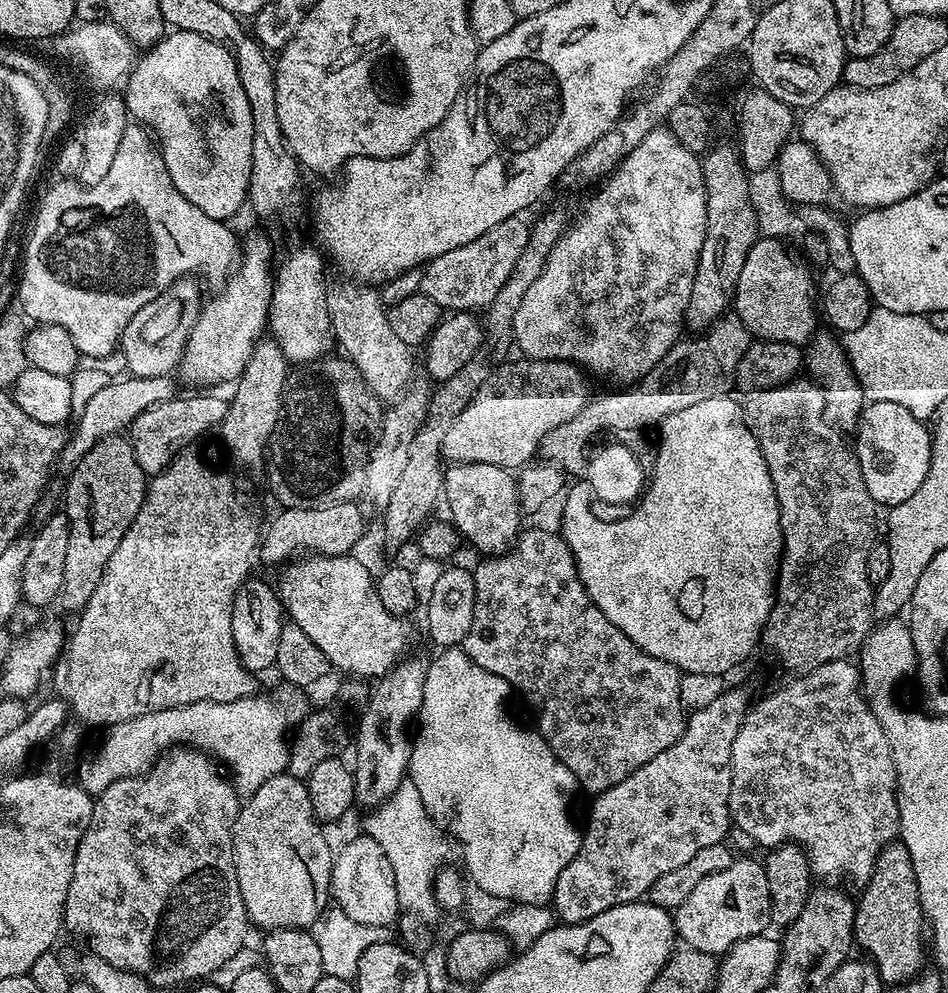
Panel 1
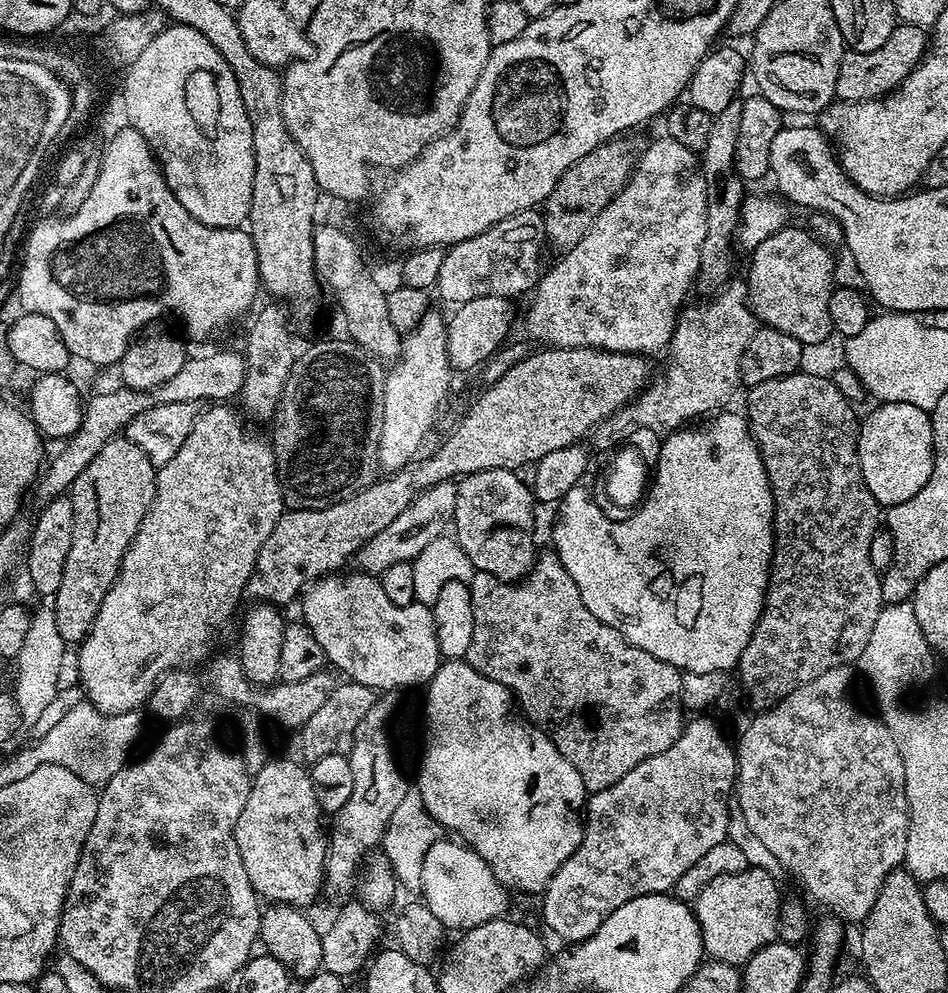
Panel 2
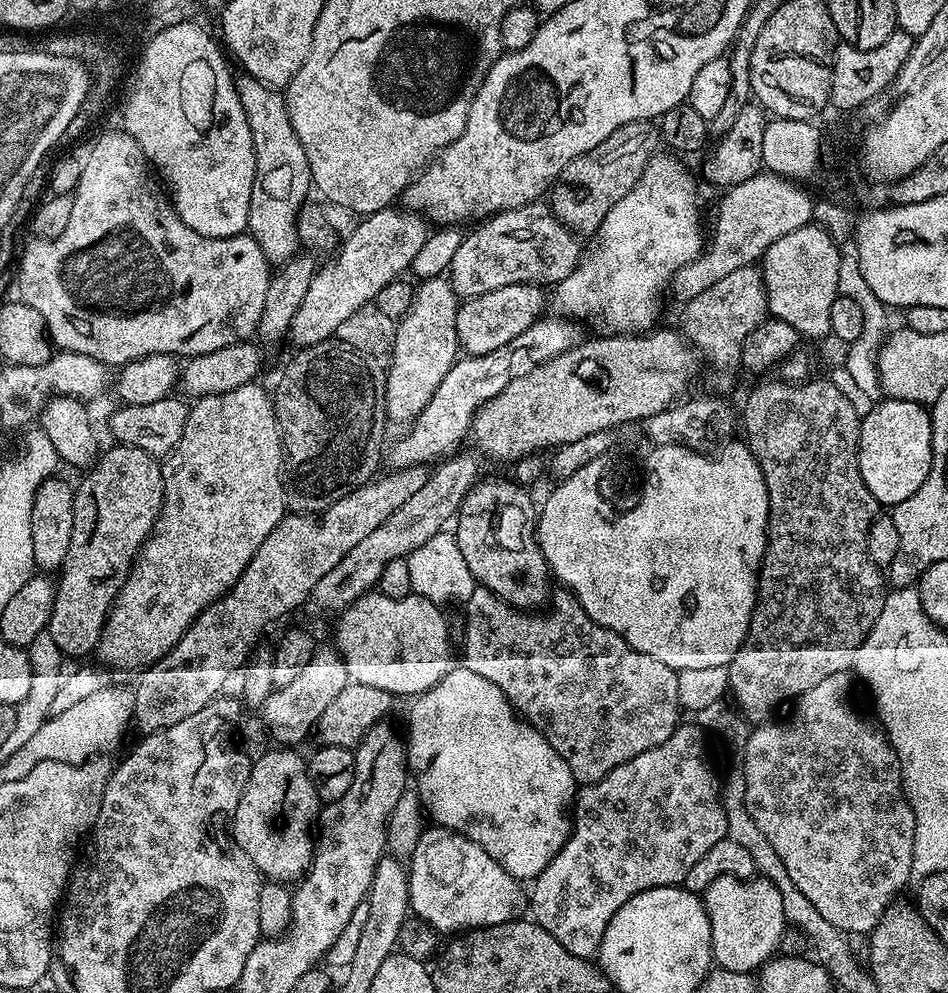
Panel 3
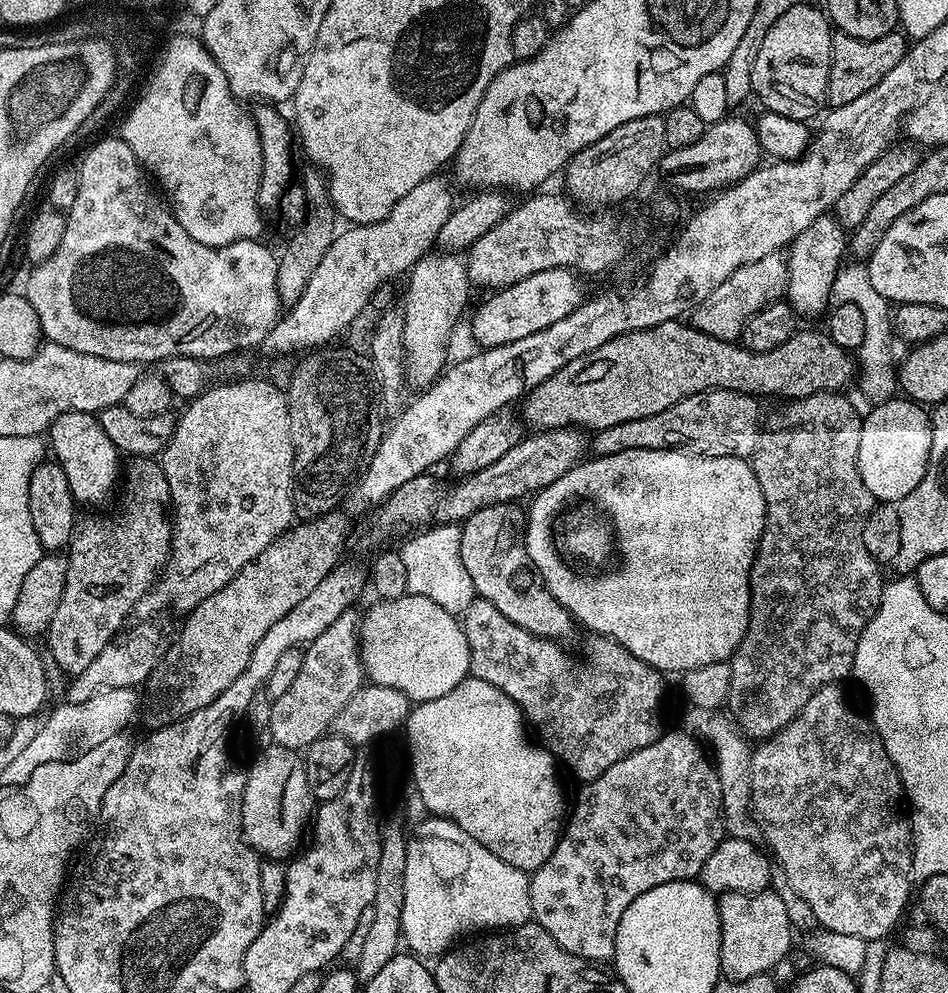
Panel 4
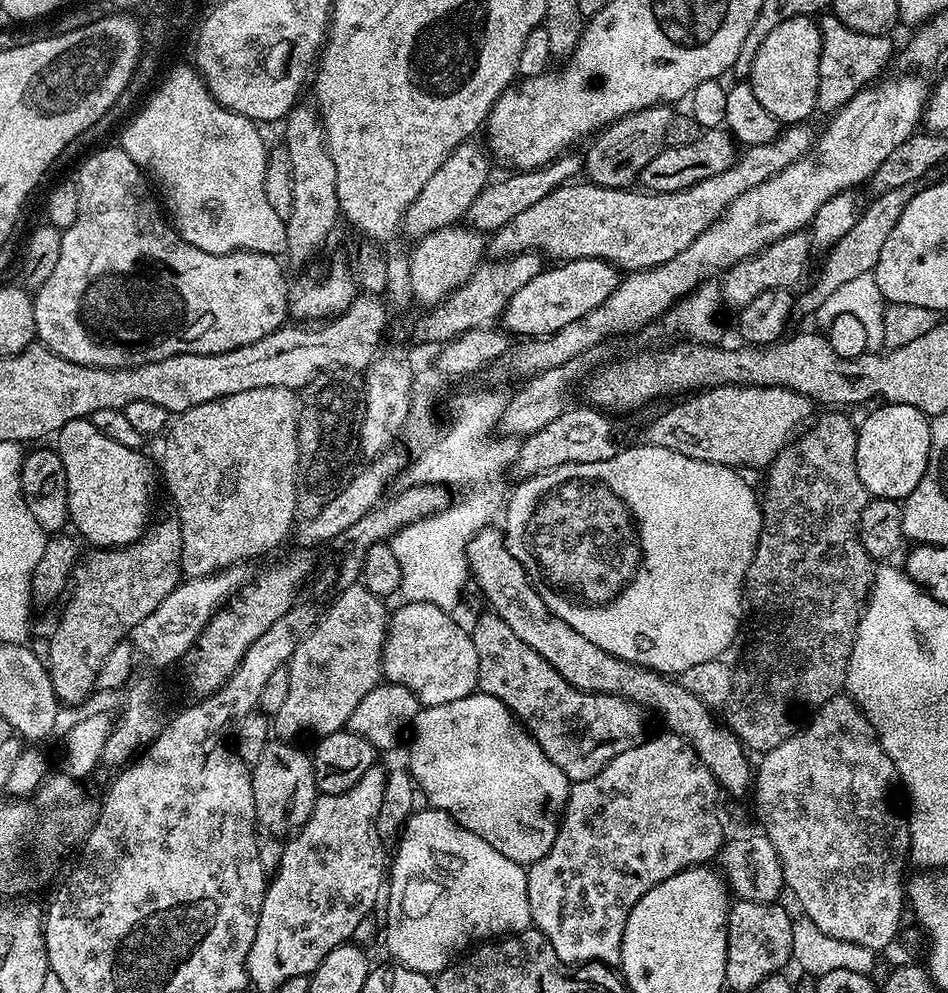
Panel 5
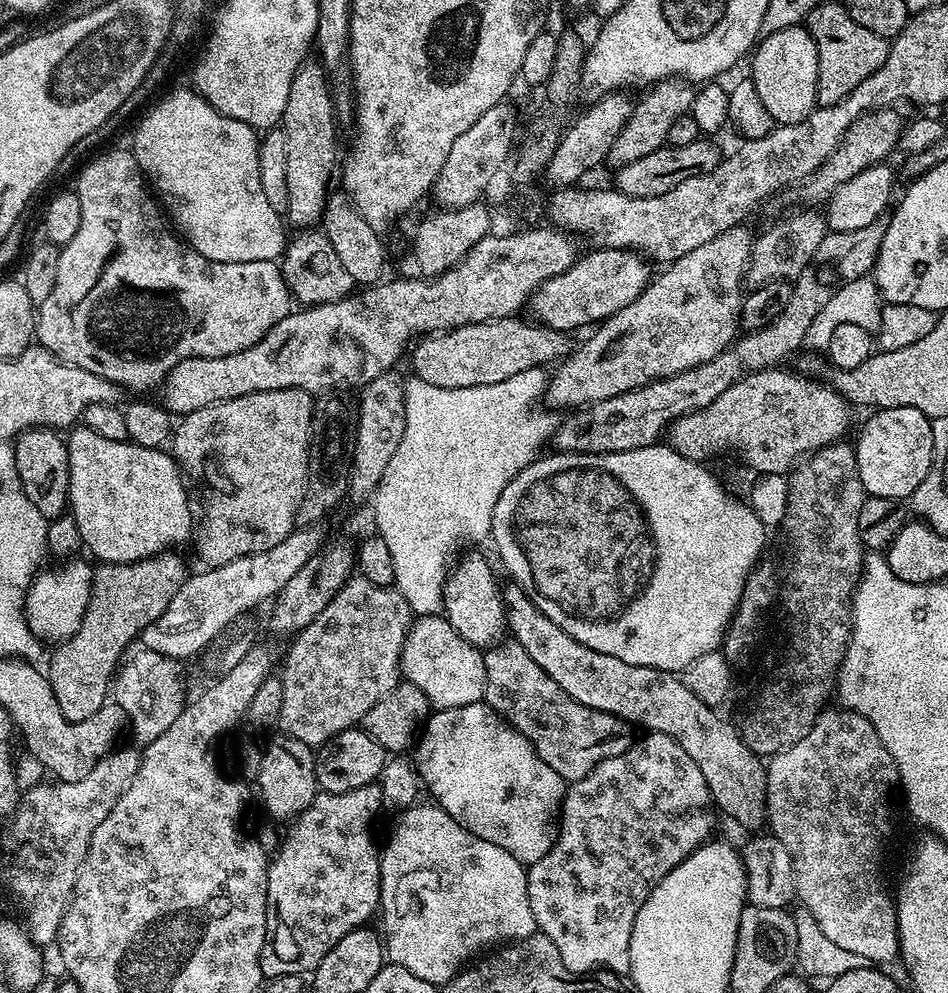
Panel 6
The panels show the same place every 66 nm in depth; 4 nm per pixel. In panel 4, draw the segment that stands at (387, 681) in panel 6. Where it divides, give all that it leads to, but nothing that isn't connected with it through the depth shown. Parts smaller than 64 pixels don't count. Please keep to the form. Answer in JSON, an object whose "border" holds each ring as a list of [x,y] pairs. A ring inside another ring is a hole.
{"border":[[[356,610],[344,612],[340,618],[335,619],[334,626],[322,630],[322,634],[318,634],[318,638],[314,638],[311,644],[303,649],[304,657],[302,658],[302,670],[298,670],[298,678],[294,678],[294,686],[290,686],[290,690],[286,690],[286,694],[282,694],[280,700],[272,700],[272,723],[270,736],[271,743],[282,748],[294,748],[297,750],[306,750],[314,742],[318,742],[323,736],[329,735],[333,722],[338,718],[338,714],[342,710],[342,706],[346,706],[346,702],[350,702],[350,698],[354,698],[354,694],[365,683],[364,664],[360,660],[360,621],[361,613]]]}

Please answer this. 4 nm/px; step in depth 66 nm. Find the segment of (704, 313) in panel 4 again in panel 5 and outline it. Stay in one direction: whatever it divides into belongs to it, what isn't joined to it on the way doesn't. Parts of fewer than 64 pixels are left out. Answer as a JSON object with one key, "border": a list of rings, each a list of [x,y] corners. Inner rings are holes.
{"border":[[[801,230],[794,234],[786,234],[786,238],[778,238],[770,246],[766,246],[756,256],[747,256],[738,261],[734,267],[728,269],[723,275],[720,295],[723,303],[728,304],[733,310],[744,308],[758,294],[771,288],[795,289],[795,284],[804,276],[808,268],[808,255],[814,252],[814,245],[807,231]]]}

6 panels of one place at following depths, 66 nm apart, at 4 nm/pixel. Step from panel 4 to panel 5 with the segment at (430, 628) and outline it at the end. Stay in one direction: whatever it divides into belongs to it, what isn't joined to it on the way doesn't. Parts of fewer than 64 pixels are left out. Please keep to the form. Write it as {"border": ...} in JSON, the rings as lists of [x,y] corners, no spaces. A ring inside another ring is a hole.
{"border":[[[410,601],[401,603],[401,608],[391,613],[388,621],[388,633],[384,639],[384,666],[382,676],[389,684],[397,684],[398,686],[406,686],[406,690],[410,690],[420,700],[421,705],[425,708],[430,706],[442,706],[446,702],[458,702],[458,698],[466,698],[471,692],[477,691],[480,679],[478,678],[478,650],[474,650],[474,642],[472,641],[472,633],[467,627],[463,628],[458,621],[455,620],[451,611],[444,611],[430,602]]]}

